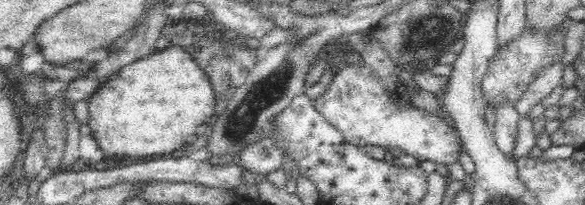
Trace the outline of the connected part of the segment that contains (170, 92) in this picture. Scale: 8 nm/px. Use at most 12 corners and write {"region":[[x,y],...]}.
{"region":[[184,47],[123,66],[89,98],[104,160],[183,148],[216,117]]}

